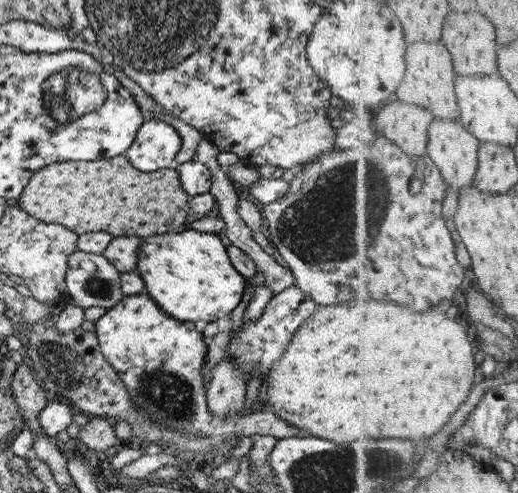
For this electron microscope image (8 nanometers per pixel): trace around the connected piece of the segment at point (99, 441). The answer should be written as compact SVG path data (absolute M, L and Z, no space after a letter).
M90 417L86 424L79 426L77 438L101 455L120 446L114 436L112 421L102 418Z

